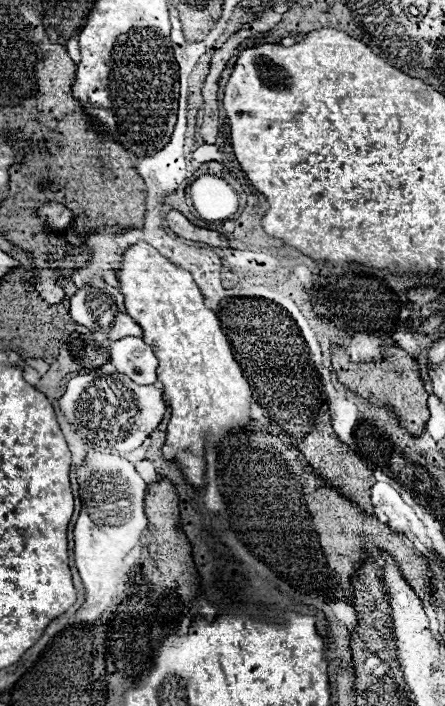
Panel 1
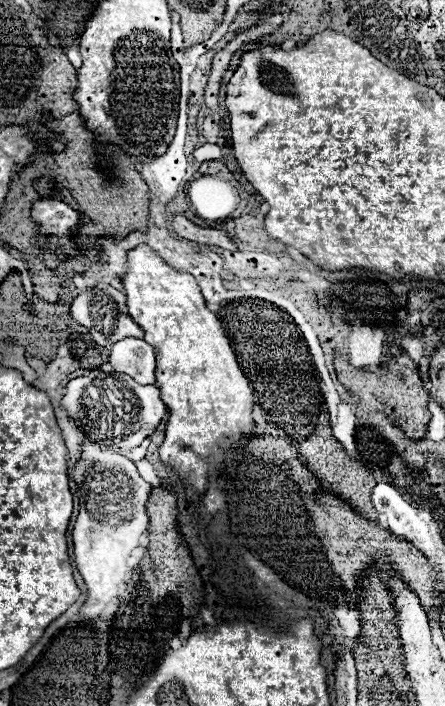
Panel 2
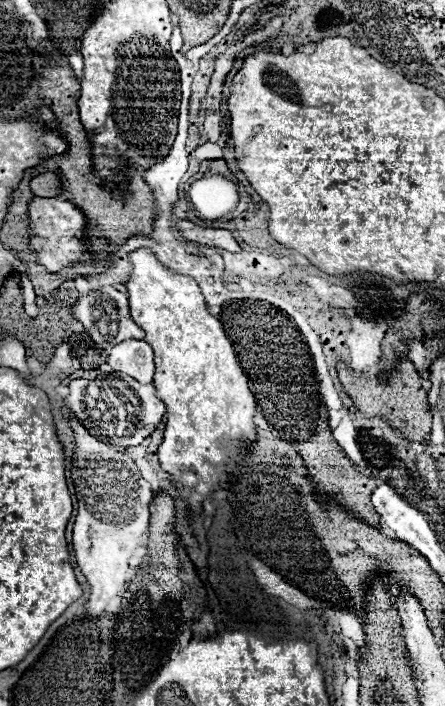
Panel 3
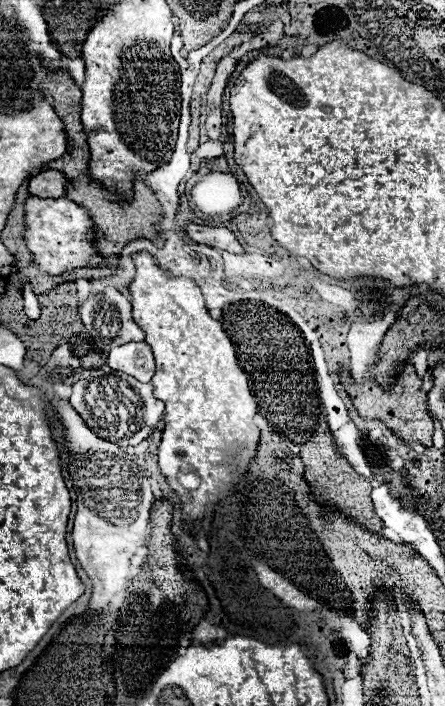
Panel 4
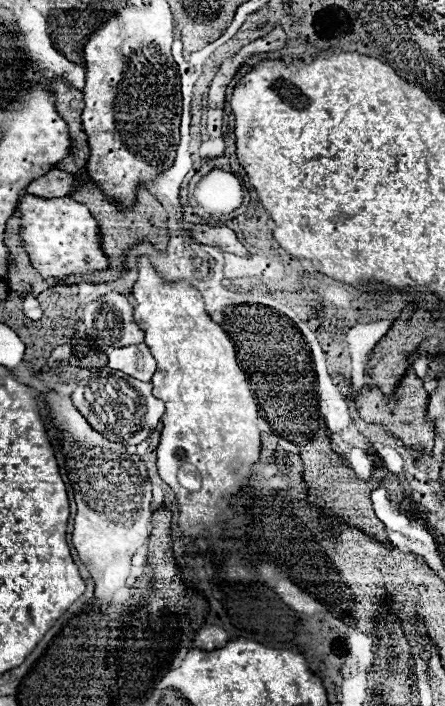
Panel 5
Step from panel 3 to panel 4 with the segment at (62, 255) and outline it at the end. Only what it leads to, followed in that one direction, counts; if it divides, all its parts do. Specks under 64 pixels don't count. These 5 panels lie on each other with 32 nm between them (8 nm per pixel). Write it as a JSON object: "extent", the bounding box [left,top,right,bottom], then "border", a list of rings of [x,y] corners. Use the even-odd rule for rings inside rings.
{"extent":[26,196,104,274],"border":[[[30,196],[26,200],[26,246],[34,254],[34,262],[46,274],[62,274],[72,268],[100,266],[104,260],[94,250],[92,220],[88,212],[66,198],[38,198]]]}

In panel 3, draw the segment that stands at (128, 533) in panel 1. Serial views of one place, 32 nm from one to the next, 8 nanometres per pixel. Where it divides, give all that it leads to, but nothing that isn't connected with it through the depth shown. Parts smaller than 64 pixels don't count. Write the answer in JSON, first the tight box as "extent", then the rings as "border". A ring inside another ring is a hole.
{"extent":[66,410,152,616],"border":[[[68,410],[66,418],[76,434],[76,452],[70,468],[70,478],[76,486],[78,498],[78,516],[72,532],[74,556],[90,584],[90,598],[84,614],[100,616],[110,598],[118,594],[120,584],[126,582],[128,558],[140,546],[140,536],[148,532],[148,504],[152,500],[152,488],[140,476],[138,466],[128,454],[90,436],[86,428],[68,414]]]}

